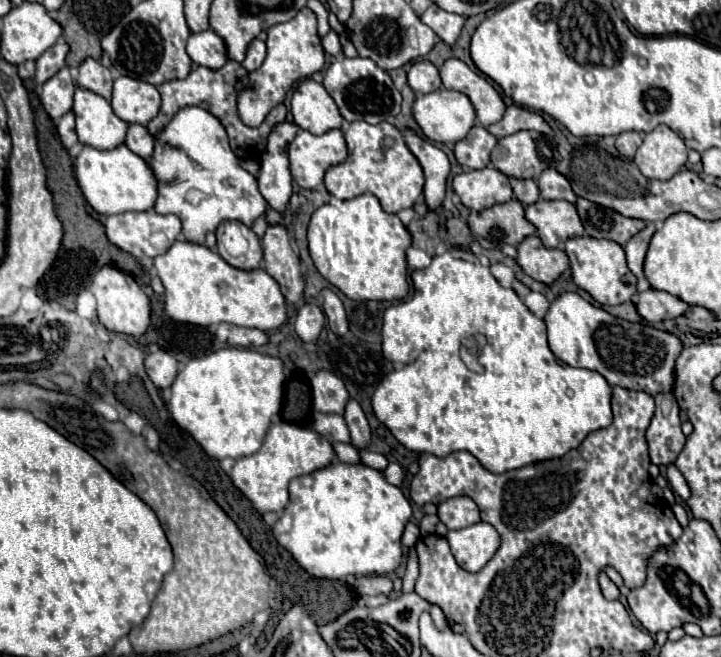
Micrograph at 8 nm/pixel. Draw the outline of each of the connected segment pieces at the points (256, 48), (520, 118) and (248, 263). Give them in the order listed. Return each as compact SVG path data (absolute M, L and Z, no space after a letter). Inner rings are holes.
M255 39L251 43L251 47L249 47L249 51L247 51L247 57L243 61L243 67L247 71L255 71L263 63L263 59L265 59L265 43L259 41L259 39Z
M519 105L507 107L503 119L487 127L487 131L491 135L495 135L497 139L507 137L507 135L513 135L513 133L523 131L523 129L535 129L535 131L549 133L551 135L551 127L537 113L531 113L531 111L527 111L527 109L519 107Z
M229 221L229 223L225 223L225 225L217 231L217 247L219 247L219 255L221 255L229 265L233 265L233 267L237 267L237 269L253 271L253 269L259 269L259 265L261 265L261 259L263 259L261 241L259 241L259 237L257 237L249 227L245 227L245 225L239 223L239 221ZM229 225L235 225L235 229L239 229L239 231L241 231L241 237L247 241L247 249L245 249L245 253L241 253L241 255L229 255L227 247L225 247L223 235L225 235L225 231L227 231Z

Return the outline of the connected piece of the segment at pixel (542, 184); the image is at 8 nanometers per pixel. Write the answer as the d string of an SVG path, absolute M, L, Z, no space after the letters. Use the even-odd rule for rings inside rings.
M549 167L539 175L537 187L539 187L543 199L563 199L569 203L575 203L575 199L577 199L569 181L555 167Z

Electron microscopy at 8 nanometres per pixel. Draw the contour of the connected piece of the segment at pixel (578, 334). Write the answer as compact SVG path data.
M577 293L559 295L545 315L549 349L557 359L571 367L593 369L601 373L609 385L619 385L631 391L643 391L651 397L673 389L673 367L683 345L675 335L653 329L649 325L617 319L587 303Z

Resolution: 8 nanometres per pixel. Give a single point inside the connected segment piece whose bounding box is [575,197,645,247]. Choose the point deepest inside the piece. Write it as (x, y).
(598, 222)

